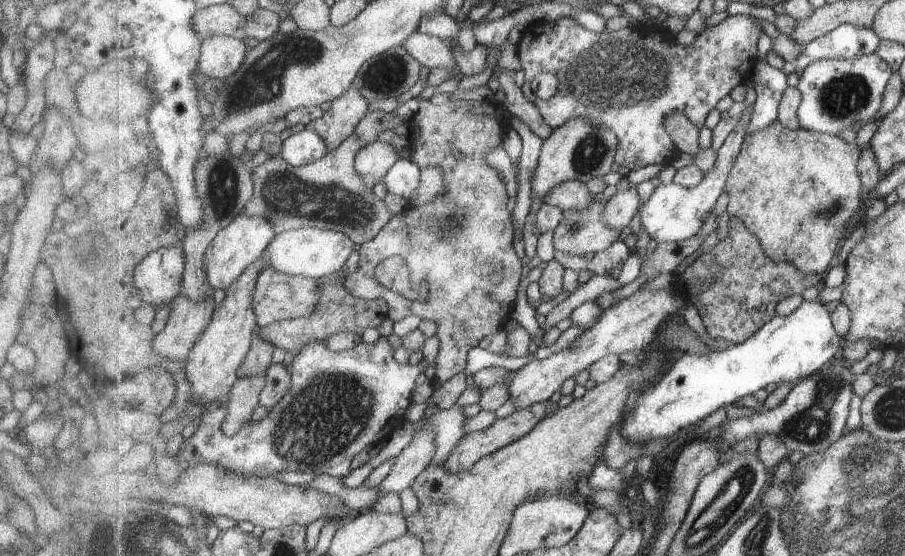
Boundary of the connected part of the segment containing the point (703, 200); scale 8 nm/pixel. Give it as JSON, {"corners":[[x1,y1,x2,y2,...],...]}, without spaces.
{"corners":[[747,107,741,122,737,128,727,137,725,144,718,150,718,159,715,168,706,173,706,177,695,187,684,187,675,182,660,184,639,209,639,216,643,228,651,234,651,237,659,243,685,242,699,235,703,230,703,224,713,212,717,200,725,192,727,179,735,168,735,162,743,150,746,141,747,128,753,118,754,107]]}

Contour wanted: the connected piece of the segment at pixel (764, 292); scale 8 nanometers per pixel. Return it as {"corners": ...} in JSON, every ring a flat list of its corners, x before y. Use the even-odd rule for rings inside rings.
{"corners":[[737,216,729,219,728,228,727,237,709,252,699,255,675,278,675,282,689,290,691,302,711,338,723,338,730,344,738,345,775,318,775,306,783,298,803,294,807,288,821,284,824,274,807,274,791,263,775,262,763,250,759,238],[707,282,713,284,699,294,699,284,705,286]]}

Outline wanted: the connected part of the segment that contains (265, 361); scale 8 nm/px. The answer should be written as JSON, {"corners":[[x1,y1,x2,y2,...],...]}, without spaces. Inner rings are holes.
{"corners":[[255,335,251,345,250,353,247,354,246,361,238,370,239,378,253,378,253,376,266,376,269,366,273,363,273,352,275,345,265,340,263,336]]}

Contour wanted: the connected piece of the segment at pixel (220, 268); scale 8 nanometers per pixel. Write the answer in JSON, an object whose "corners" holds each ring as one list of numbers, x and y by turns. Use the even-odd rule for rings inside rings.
{"corners":[[245,214,239,215,231,226,220,230,206,254,211,286,214,289,229,288,257,258,266,252,277,233,274,223,269,218]]}

